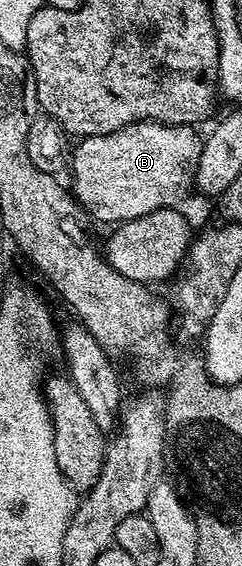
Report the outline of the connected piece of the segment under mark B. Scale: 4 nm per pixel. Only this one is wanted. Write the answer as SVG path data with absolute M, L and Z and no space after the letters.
M134 122L131 126L121 128L117 132L109 132L108 134L98 134L97 136L89 136L80 141L80 146L74 147L73 153L69 158L69 175L71 174L70 189L73 191L79 205L87 211L88 215L96 223L111 222L110 224L118 224L128 222L137 216L145 216L149 212L157 212L164 208L171 208L186 198L189 191L195 184L195 173L197 172L197 160L201 160L201 148L203 147L203 138L198 134L195 126L166 126L164 122Z

